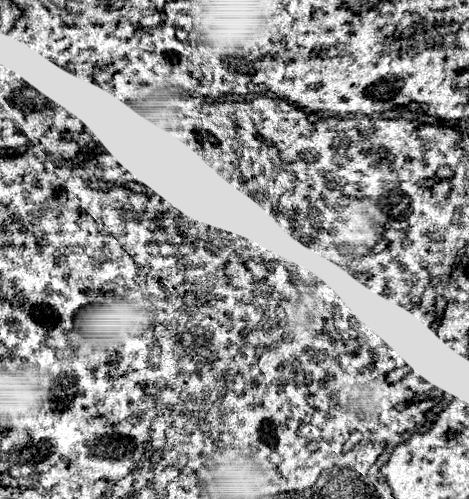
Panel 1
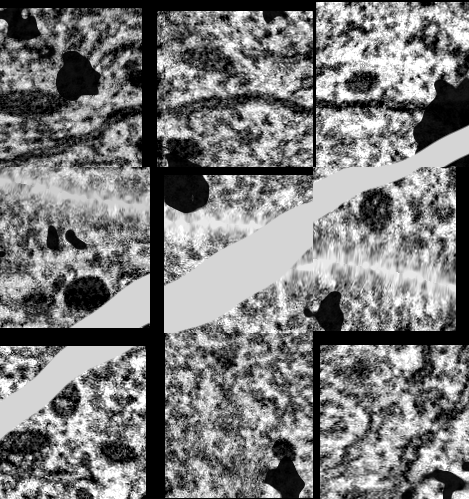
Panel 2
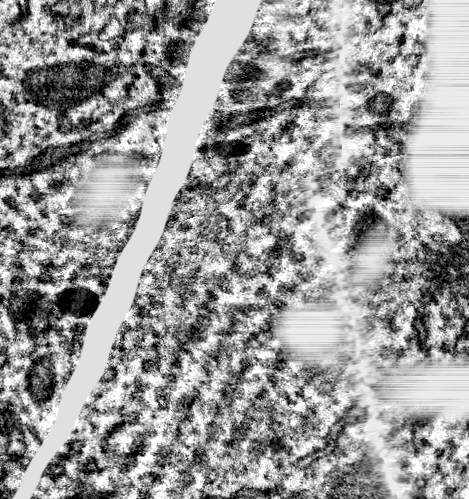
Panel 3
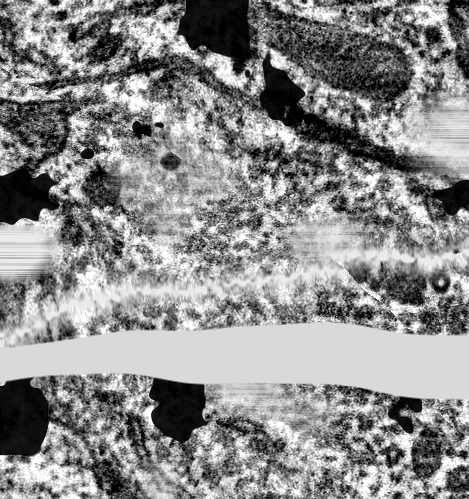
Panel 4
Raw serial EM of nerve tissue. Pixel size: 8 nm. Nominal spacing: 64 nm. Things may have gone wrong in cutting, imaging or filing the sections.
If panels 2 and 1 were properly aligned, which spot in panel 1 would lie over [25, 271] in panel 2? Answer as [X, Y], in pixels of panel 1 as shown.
[32, 294]

